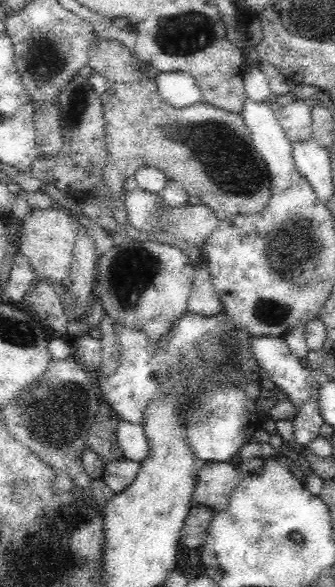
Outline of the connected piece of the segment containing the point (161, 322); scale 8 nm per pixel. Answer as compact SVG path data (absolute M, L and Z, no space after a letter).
M131 240L114 246L106 254L99 254L96 280L92 290L93 298L103 307L114 323L125 325L133 331L141 331L147 339L158 342L171 328L171 322L180 319L187 310L189 294L193 284L195 256L185 256L177 245L151 240Z

